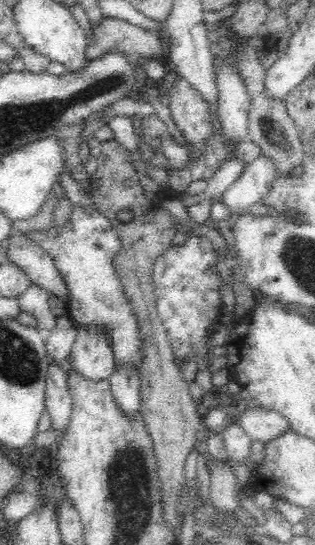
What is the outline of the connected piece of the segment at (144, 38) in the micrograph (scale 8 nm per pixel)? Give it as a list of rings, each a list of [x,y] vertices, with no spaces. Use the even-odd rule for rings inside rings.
[[[104,16],[98,25],[93,25],[92,34],[92,41],[87,44],[86,60],[94,60],[112,50],[126,55],[136,54],[139,58],[158,58],[167,45],[157,32]]]

